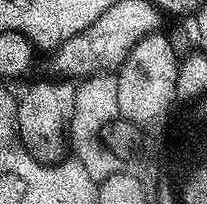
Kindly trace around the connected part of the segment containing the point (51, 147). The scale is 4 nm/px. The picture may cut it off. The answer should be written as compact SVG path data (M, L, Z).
M56 79L60 81L36 81L24 94L19 94L18 100L16 102L16 129L20 133L20 145L22 146L23 152L25 149L25 154L28 157L33 157L38 159L41 166L54 165L58 161L65 160L66 154L70 149L70 130L72 128L72 120L74 119L74 111L76 110L76 85L73 84L71 80L68 79Z

